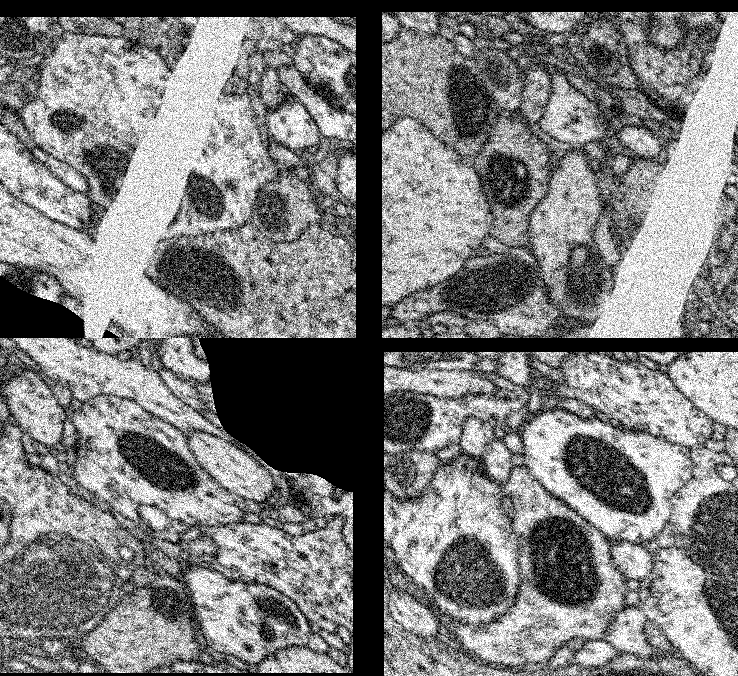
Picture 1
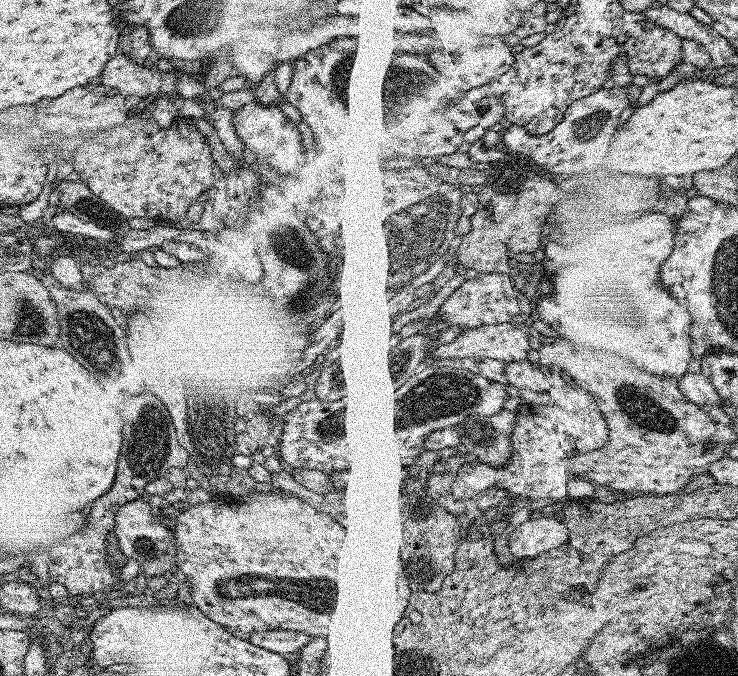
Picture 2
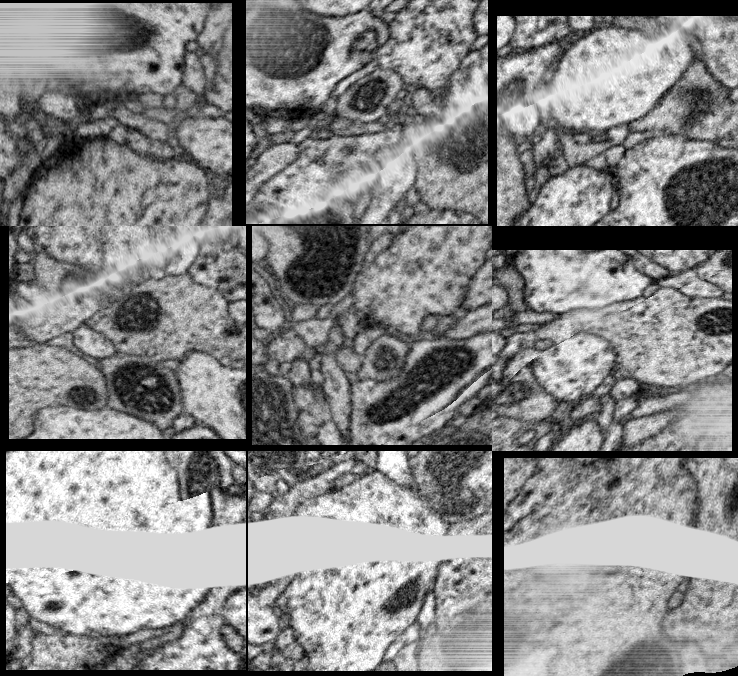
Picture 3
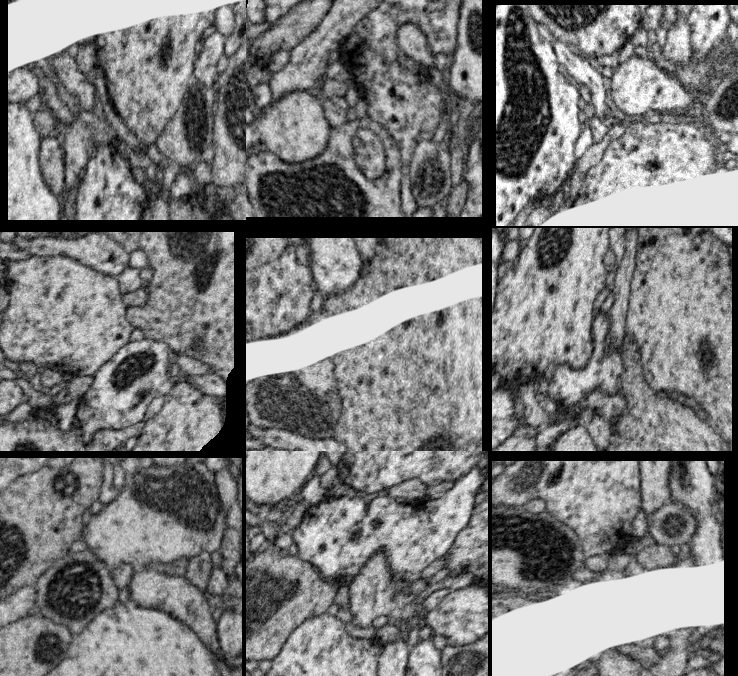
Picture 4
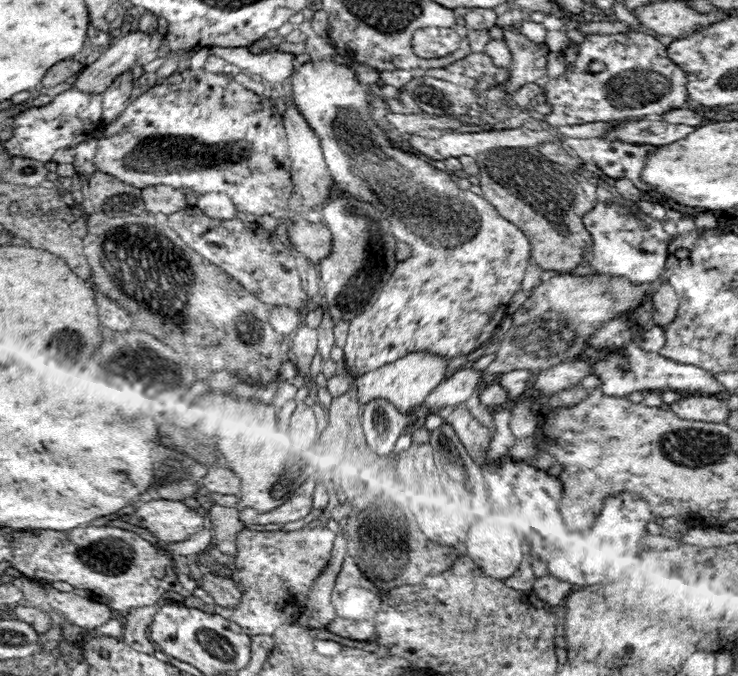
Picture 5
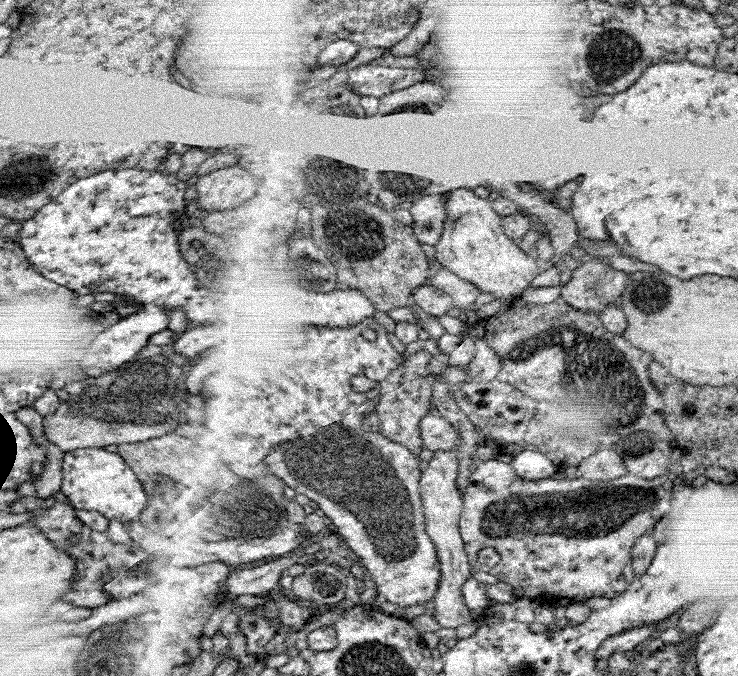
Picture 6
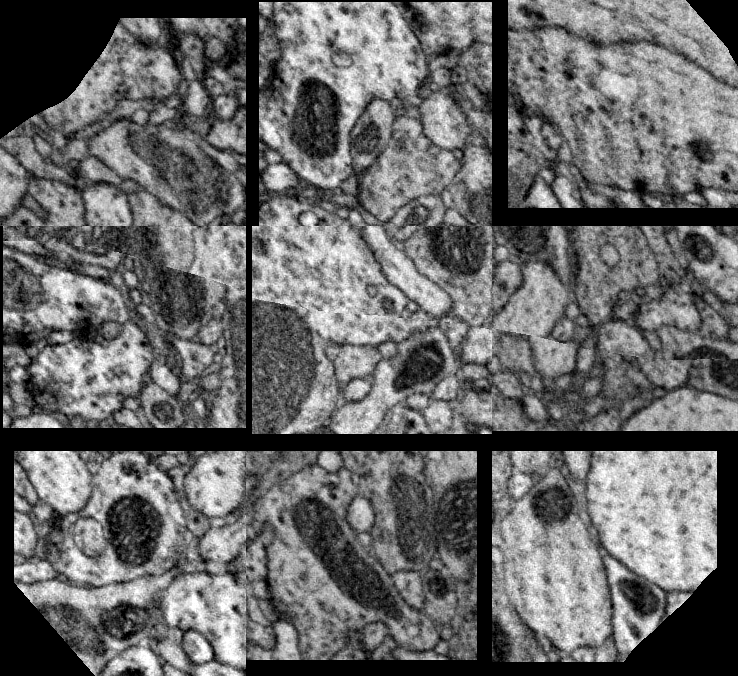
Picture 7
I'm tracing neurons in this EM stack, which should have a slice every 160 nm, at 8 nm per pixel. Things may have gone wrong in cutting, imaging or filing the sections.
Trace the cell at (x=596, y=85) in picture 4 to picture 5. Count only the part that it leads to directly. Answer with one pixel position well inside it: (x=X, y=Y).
(x=278, y=67)

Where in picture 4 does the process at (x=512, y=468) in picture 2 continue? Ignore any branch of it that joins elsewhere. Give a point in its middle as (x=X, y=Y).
(x=461, y=614)

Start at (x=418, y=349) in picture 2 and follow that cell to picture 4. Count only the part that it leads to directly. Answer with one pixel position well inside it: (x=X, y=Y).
(x=675, y=525)

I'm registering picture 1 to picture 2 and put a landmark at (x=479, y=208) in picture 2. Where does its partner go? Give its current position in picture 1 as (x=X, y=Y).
(x=152, y=596)

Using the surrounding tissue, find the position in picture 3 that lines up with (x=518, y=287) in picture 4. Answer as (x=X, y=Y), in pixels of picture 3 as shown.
(x=675, y=308)

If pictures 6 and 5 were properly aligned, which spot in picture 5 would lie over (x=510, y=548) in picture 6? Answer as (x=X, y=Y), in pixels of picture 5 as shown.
(x=241, y=117)

